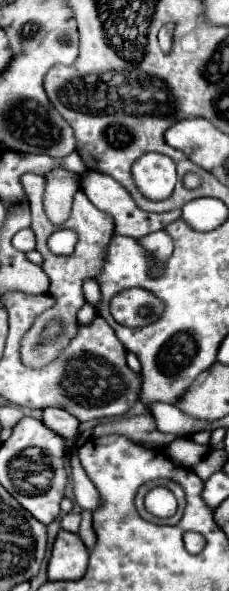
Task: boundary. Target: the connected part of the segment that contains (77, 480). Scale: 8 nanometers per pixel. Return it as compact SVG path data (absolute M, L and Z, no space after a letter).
M72 448L70 472L72 472L72 478L74 478L76 502L78 502L84 510L94 512L94 510L100 506L100 494L98 494L96 486L90 482L90 478L84 474L84 468L80 466L80 460L76 458L76 448Z

